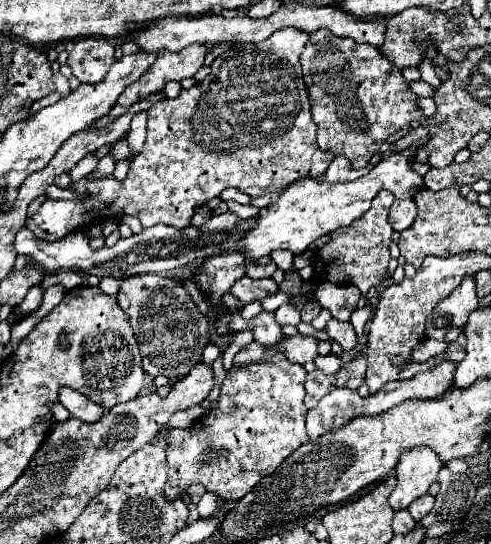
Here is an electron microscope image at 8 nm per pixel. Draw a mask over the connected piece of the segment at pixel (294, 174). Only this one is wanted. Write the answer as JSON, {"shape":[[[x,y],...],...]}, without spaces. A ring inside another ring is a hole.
{"shape":[[[282,28],[278,32],[274,32],[266,42],[260,42],[260,44],[242,44],[242,46],[234,46],[232,50],[224,52],[222,56],[218,56],[214,60],[214,64],[210,66],[212,72],[208,78],[204,78],[204,82],[198,82],[196,86],[192,86],[190,90],[182,90],[178,98],[170,100],[166,98],[162,104],[154,104],[154,108],[148,110],[148,136],[146,136],[146,142],[144,142],[144,148],[142,152],[130,162],[130,170],[128,170],[128,176],[124,182],[118,182],[114,176],[108,176],[108,178],[102,178],[102,180],[90,180],[90,178],[82,178],[78,182],[72,182],[70,186],[74,186],[80,194],[88,194],[92,200],[88,202],[76,202],[76,200],[46,200],[40,210],[30,216],[26,220],[26,228],[30,228],[34,232],[36,238],[40,240],[48,240],[48,242],[54,242],[54,240],[62,240],[64,236],[68,236],[70,232],[76,232],[80,228],[86,228],[86,226],[92,226],[92,224],[98,224],[98,220],[110,220],[114,218],[118,212],[124,212],[124,214],[132,214],[140,220],[140,224],[144,228],[150,228],[150,226],[156,226],[156,224],[168,224],[168,226],[174,226],[174,228],[186,228],[190,226],[190,218],[192,214],[196,212],[196,208],[204,206],[210,198],[216,198],[224,188],[238,188],[240,192],[248,194],[248,196],[264,196],[264,194],[272,194],[272,192],[282,192],[286,186],[290,186],[292,182],[300,180],[302,176],[310,176],[310,178],[320,178],[330,162],[334,160],[334,156],[330,156],[330,152],[324,152],[318,148],[316,144],[316,124],[312,120],[312,112],[310,112],[310,98],[308,98],[308,90],[306,90],[306,82],[304,82],[304,76],[302,76],[302,66],[300,66],[300,54],[308,42],[308,32],[304,30],[298,30],[298,28]]]}

